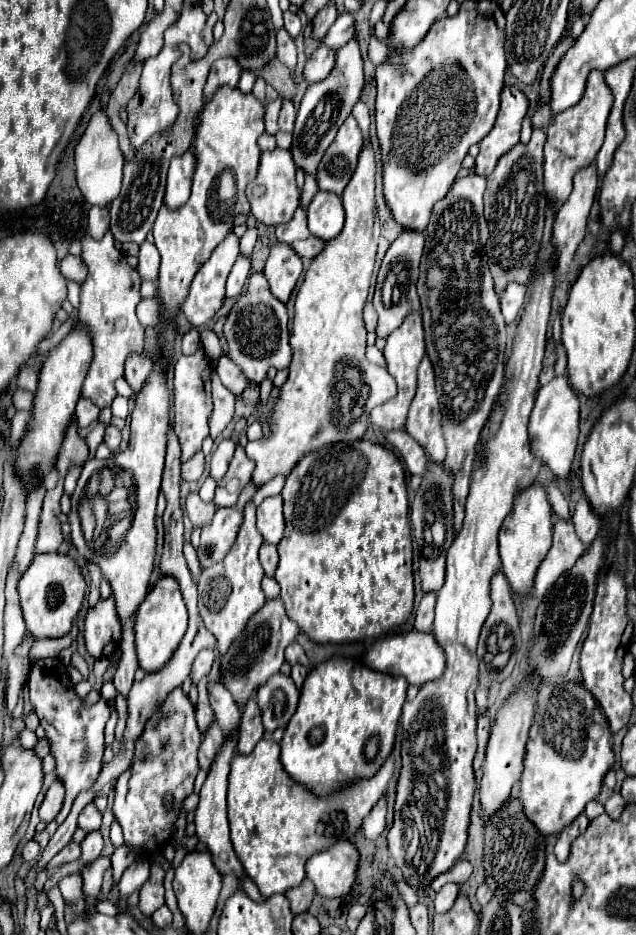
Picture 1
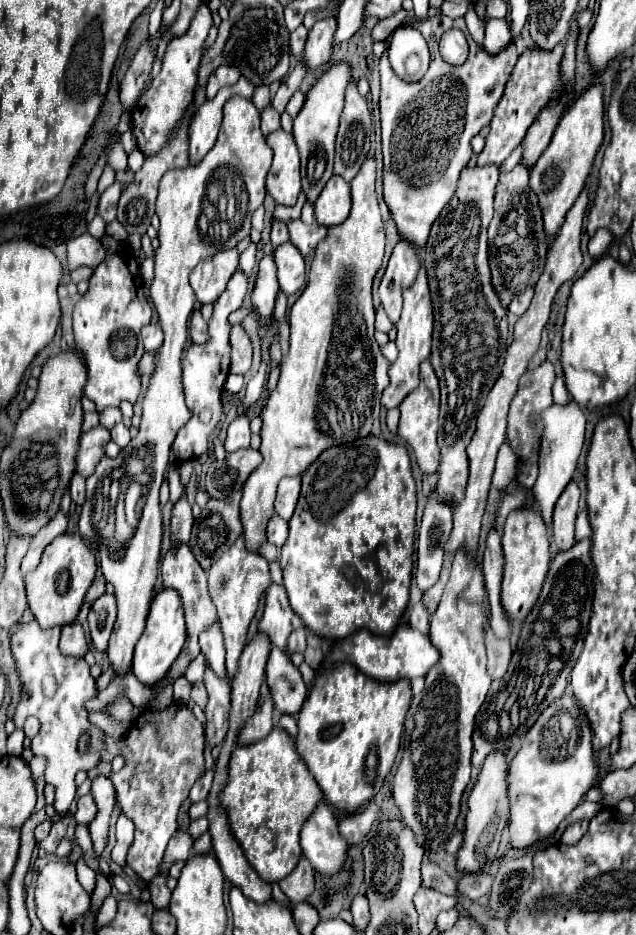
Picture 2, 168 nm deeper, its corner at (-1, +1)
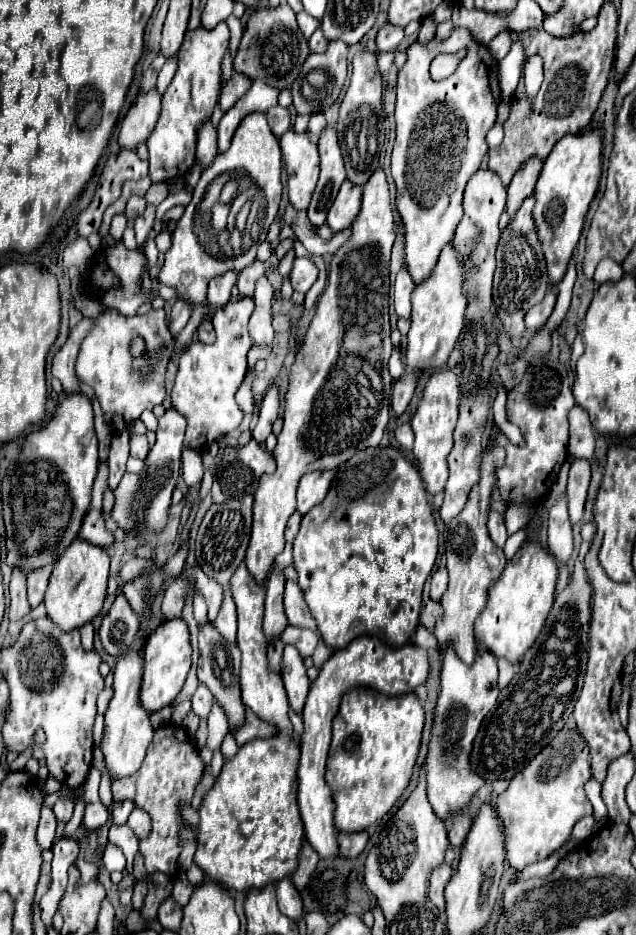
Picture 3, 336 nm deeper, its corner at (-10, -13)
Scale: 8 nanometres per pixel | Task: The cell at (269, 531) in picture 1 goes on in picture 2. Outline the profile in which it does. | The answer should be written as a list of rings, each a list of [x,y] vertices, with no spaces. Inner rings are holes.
[[[297,474],[297,476],[289,476],[289,478],[283,478],[281,484],[279,484],[279,490],[277,490],[275,514],[281,516],[283,520],[289,520],[291,514],[293,514],[293,510],[295,510],[295,504],[297,504],[299,492],[301,492],[301,474]]]

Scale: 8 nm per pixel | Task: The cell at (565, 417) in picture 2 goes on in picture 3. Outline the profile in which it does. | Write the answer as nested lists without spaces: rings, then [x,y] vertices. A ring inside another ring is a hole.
[[[558,496],[548,512],[548,550],[556,560],[568,560],[572,554],[572,526],[568,522],[566,496]]]

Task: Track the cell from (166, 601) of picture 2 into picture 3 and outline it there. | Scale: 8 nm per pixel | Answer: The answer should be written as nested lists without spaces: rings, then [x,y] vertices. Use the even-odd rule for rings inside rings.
[[[182,618],[164,620],[156,632],[152,632],[146,640],[144,648],[144,678],[140,688],[140,702],[148,712],[156,712],[170,702],[176,700],[180,694],[184,680],[188,676],[192,664],[192,644],[190,644],[190,632]]]

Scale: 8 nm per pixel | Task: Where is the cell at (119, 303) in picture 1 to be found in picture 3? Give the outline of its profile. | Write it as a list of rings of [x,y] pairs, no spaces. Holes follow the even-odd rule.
[[[106,308],[94,320],[92,330],[82,342],[76,374],[80,382],[94,390],[112,432],[130,428],[144,410],[164,402],[164,374],[172,354],[174,338],[166,328],[166,312],[122,316],[116,308]]]

